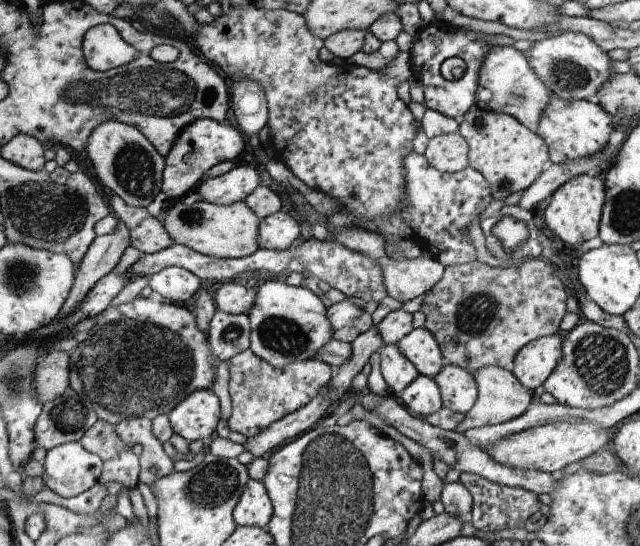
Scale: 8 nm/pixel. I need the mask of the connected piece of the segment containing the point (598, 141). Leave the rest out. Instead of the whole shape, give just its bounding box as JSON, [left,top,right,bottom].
[536,96,615,165]

